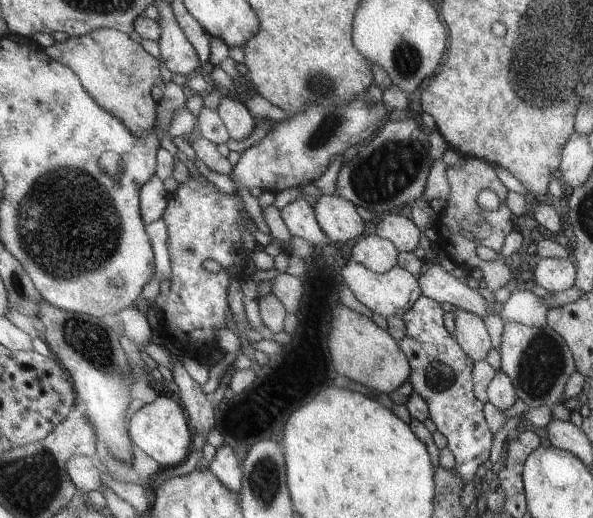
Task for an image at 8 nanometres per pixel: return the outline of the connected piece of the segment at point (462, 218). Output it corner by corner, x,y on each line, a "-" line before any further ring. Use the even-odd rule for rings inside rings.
468,157
468,158
465,158
465,162
466,164
462,164
462,166
450,166
450,168
447,168
447,178
448,178
448,182
450,184
450,196
448,196
448,200
447,200
447,206
445,207
445,209
442,211
441,214
438,215
438,220
437,220
437,223
435,225
435,228
436,228
436,231
438,232
438,238
439,238
439,245
441,246
441,251
442,251
442,256
443,258
445,259
445,261
448,263
448,264
456,264
462,268
465,268
467,271
473,271
475,269
479,269
481,270
482,272
482,278
483,278
483,282
485,283
485,286
487,287
487,289
489,289
490,291
492,292
496,292
496,290
506,286
506,283
507,282
510,282
510,279
511,278
514,278
514,274
511,274
511,268
512,267
509,267
505,264
505,259
506,257
504,257
502,254
500,254
500,251
501,250
506,250
506,238
510,238
510,234
514,234
514,230
515,231
519,231
519,226
516,225
516,223
514,222
514,220
512,220
512,218
514,218
514,210
510,210
510,190
507,190
506,189
506,182
502,182
502,174
498,174
498,170
495,170
494,167
495,166
492,166
490,164
490,162
484,162
484,160
478,160
478,158
472,158
472,157
-
486,188
492,190
493,192
496,192
496,194
500,197
500,208
496,211
496,212
487,212
486,210
483,210
482,208
480,208
480,206
478,206
478,204
476,203
477,201
477,196
479,194
479,192
481,190
485,190
-
482,246
487,246
488,248
490,248
491,250
494,250
494,252
497,252
498,254
500,254
495,260
493,261
486,261
486,260
482,260
482,254
478,254
478,250
482,250

